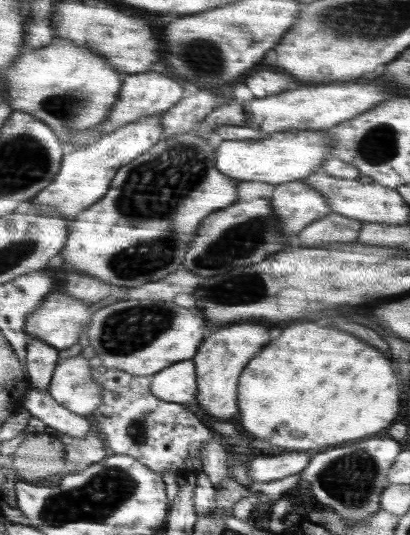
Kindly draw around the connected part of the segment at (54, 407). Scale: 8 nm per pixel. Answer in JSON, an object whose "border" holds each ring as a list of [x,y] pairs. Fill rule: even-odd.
{"border":[[[36,386],[30,388],[30,393],[26,395],[25,408],[55,430],[68,433],[70,436],[86,438],[91,431],[92,425],[88,416],[70,411],[58,403],[51,392],[44,392]]]}

